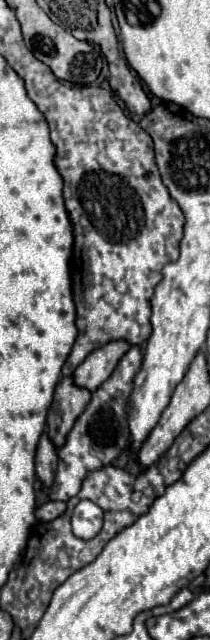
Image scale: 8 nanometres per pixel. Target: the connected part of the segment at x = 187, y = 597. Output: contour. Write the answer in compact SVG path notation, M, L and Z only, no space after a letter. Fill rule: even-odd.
M182 588L182 590L180 590L180 592L170 600L170 604L164 606L166 614L168 614L168 612L174 612L174 610L178 610L178 608L182 608L182 606L188 604L192 598L194 598L194 594L192 594L188 588Z

